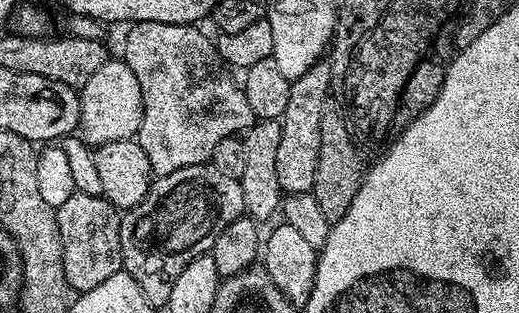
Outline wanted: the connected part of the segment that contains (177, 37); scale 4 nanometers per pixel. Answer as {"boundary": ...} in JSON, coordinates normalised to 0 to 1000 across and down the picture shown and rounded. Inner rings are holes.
{"boundary":[[[262,64],[247,89],[252,93],[237,128],[233,185],[245,201],[249,224],[256,224],[264,275],[272,275],[276,374],[264,444],[287,502],[287,530],[301,565],[324,562],[356,530],[401,521],[408,508],[407,495],[451,422],[474,425],[476,412],[493,393],[487,351],[480,351],[480,313],[472,313],[466,278],[455,259],[451,268],[437,243],[399,243],[389,256],[368,220],[360,166],[353,153],[391,153],[399,141],[397,109],[382,102],[376,77]]]}

